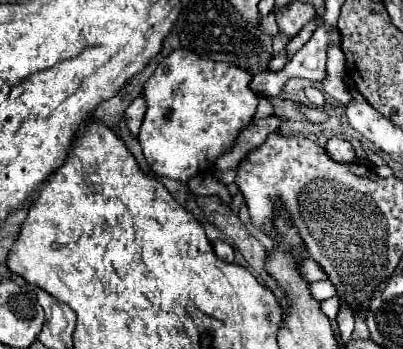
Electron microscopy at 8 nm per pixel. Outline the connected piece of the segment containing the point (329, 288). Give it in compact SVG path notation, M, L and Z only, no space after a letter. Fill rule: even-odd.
M329 280L313 282L313 284L309 284L309 290L317 300L327 300L327 298L331 298L335 294L335 288L333 288L333 284L329 284Z

